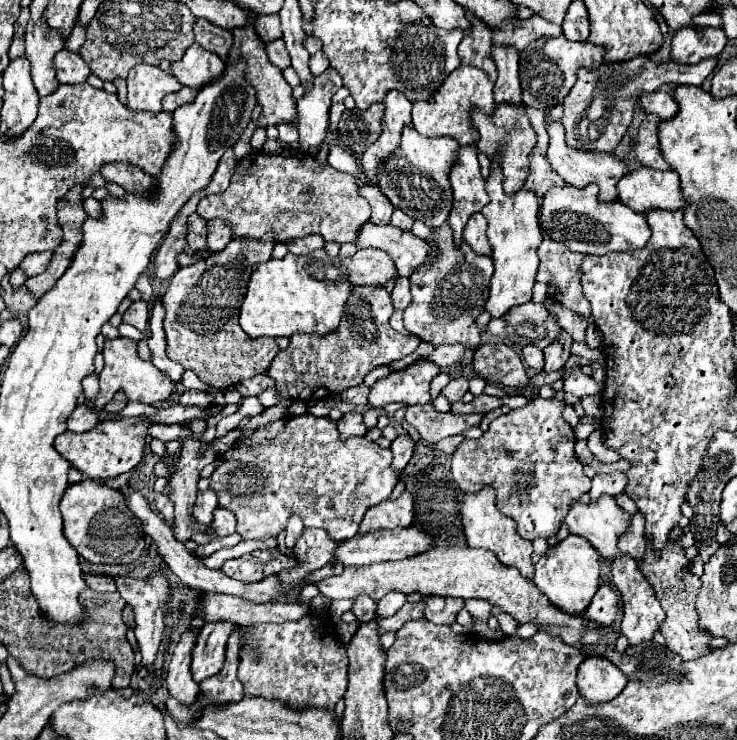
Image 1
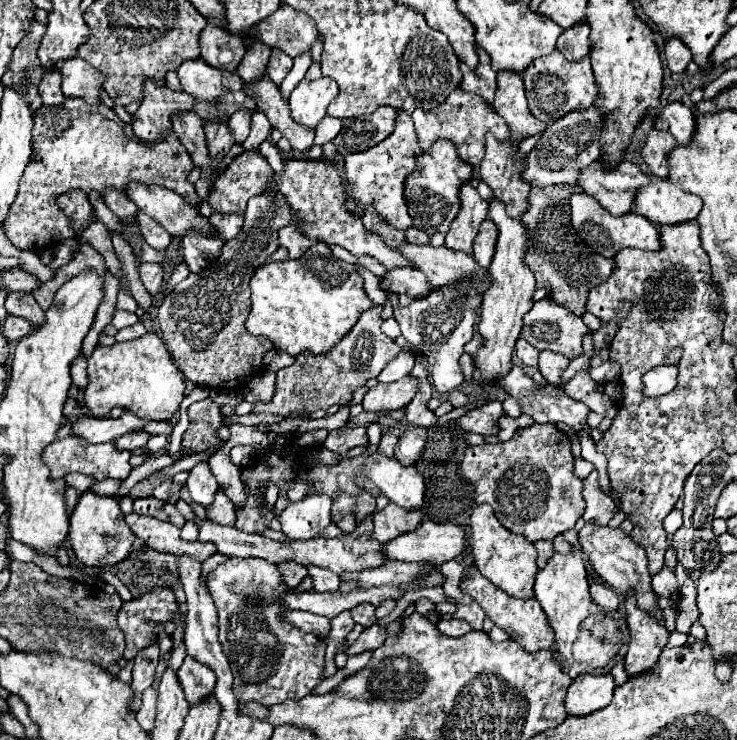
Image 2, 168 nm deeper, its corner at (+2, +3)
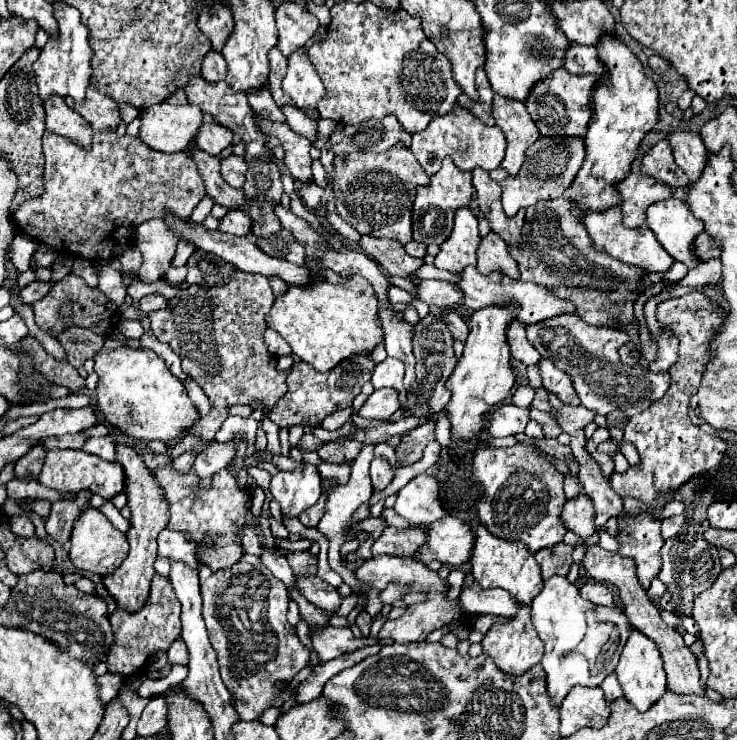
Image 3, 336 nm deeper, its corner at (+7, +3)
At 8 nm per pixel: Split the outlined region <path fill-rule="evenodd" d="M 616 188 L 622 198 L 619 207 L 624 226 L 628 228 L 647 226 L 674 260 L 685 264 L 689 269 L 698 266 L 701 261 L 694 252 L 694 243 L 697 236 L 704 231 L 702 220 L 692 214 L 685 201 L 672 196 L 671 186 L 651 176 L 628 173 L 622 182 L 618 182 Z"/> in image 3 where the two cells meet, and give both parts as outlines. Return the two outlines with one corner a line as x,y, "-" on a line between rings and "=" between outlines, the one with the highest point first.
628,173
616,188
622,198
623,224
628,228
645,227
648,207
673,197
671,186
641,173
=
672,197
649,206
645,225
674,260
689,269
701,262
694,252
694,243
704,226
682,199

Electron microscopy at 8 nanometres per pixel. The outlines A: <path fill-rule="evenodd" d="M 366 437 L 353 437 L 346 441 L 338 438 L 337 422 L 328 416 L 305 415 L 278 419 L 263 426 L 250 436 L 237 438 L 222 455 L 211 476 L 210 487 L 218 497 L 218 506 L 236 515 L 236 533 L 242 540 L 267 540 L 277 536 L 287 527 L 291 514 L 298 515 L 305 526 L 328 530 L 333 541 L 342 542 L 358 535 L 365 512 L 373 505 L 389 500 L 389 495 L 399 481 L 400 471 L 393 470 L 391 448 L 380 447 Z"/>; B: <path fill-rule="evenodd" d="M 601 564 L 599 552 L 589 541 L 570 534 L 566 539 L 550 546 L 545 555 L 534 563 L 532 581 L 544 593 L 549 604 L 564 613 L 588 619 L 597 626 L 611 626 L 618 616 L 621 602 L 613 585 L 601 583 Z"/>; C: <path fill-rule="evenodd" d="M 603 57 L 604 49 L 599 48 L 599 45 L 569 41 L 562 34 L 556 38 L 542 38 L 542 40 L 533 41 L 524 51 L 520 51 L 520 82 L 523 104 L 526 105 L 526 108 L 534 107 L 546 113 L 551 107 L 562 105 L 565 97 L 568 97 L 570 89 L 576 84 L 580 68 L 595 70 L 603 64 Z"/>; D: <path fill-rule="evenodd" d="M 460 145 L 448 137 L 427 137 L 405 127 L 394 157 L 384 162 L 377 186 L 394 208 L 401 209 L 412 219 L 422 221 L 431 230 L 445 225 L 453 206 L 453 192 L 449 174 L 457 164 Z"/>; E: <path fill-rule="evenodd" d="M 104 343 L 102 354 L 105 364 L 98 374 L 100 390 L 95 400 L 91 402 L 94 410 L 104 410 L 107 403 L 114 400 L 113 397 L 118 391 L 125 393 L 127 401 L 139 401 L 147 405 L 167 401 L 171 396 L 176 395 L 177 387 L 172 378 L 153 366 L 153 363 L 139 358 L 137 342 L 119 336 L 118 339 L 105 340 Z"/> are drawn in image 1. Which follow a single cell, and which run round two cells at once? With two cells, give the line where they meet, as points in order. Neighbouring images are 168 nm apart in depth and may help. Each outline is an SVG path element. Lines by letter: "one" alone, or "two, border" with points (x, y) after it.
A: one
B: two, border (601, 583), (584, 610), (583, 615), (585, 618)
C: one
D: one
E: one

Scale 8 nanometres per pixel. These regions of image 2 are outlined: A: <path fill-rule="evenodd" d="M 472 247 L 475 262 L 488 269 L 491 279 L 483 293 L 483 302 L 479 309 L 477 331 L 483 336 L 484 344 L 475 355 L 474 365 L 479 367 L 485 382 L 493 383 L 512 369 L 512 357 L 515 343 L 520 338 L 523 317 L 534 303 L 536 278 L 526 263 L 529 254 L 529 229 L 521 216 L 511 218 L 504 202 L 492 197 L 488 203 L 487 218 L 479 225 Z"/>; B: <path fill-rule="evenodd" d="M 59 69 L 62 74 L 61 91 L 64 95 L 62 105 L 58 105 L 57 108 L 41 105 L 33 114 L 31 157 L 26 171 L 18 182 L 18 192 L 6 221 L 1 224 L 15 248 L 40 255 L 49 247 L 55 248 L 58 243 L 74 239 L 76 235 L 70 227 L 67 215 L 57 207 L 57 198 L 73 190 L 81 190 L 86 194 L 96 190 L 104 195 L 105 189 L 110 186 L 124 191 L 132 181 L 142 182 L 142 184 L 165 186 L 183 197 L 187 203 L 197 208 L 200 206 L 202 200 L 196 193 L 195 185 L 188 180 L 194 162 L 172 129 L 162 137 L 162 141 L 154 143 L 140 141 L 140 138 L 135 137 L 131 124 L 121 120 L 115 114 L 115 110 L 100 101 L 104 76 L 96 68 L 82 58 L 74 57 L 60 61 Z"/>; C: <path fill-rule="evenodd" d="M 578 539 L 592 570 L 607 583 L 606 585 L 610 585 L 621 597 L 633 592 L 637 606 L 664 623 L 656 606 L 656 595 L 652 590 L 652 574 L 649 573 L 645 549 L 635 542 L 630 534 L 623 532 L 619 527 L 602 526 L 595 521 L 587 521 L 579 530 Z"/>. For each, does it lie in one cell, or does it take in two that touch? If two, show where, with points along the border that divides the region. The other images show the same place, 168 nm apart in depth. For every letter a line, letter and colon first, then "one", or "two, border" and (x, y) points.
A: two, border (487, 218), (497, 228), (494, 252), (487, 266), (488, 268)
B: two, border (64, 97), (79, 96), (89, 102), (100, 101)
C: one

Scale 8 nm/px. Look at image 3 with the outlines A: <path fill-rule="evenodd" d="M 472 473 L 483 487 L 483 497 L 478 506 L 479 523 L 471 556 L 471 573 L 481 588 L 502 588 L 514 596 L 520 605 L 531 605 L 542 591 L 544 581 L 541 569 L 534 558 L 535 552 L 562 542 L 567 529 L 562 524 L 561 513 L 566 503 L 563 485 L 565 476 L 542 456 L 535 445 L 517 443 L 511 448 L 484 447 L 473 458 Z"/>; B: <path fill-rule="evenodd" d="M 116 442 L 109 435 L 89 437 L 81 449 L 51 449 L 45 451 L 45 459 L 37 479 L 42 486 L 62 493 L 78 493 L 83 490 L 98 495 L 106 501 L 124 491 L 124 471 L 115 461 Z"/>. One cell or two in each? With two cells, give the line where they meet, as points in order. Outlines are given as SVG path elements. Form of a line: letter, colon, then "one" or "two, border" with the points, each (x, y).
A: two, border (480, 524), (491, 534), (502, 539), (521, 541), (533, 554)
B: two, border (81, 450), (93, 452), (107, 460), (114, 461)

